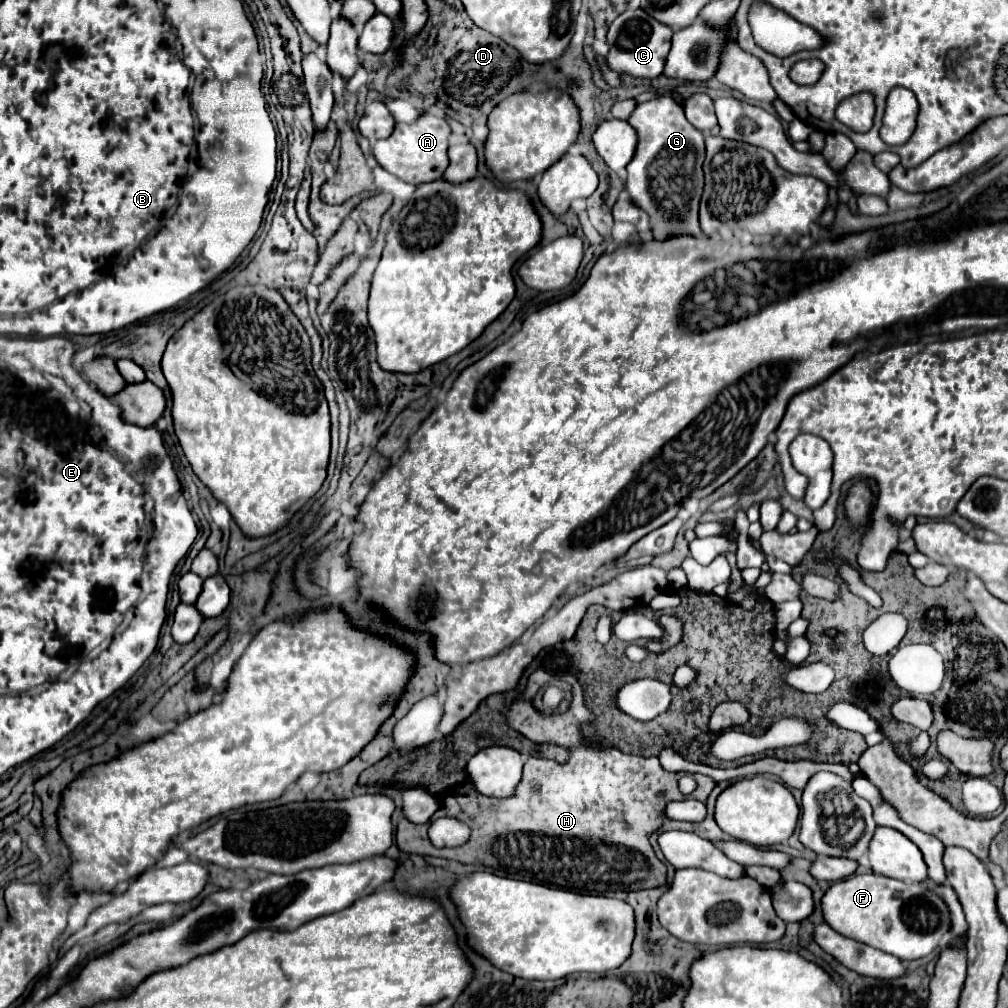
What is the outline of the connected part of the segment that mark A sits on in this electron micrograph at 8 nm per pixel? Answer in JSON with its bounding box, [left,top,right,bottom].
[374,113,452,185]

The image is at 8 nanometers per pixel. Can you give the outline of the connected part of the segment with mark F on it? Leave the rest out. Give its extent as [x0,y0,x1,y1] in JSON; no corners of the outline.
[822,875,952,961]

